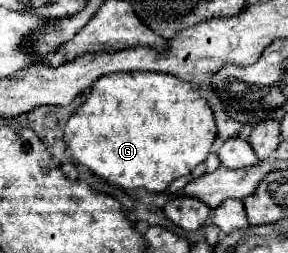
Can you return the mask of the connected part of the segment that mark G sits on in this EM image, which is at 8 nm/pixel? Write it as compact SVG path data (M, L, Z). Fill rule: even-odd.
M114 72L100 76L88 98L70 116L64 128L64 144L70 158L88 168L92 174L124 190L144 188L150 192L166 192L172 180L188 176L200 162L206 160L214 140L216 120L202 92L190 82L162 72Z

